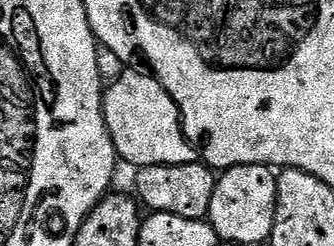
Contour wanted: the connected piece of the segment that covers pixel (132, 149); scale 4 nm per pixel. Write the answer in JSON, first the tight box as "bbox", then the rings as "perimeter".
{"bbox":[102,69,200,168],"perimeter":[[[123,69],[121,76],[105,87],[102,96],[104,120],[119,159],[131,162],[134,168],[199,161],[200,152],[182,131],[182,114],[172,96],[168,96],[160,79],[143,70]]]}

